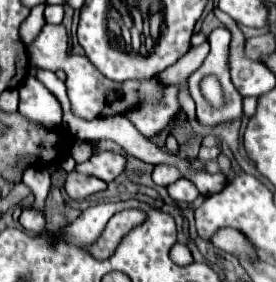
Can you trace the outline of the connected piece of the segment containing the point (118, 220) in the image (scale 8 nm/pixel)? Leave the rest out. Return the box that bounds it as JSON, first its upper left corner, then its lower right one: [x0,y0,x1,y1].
[90,210,146,260]

